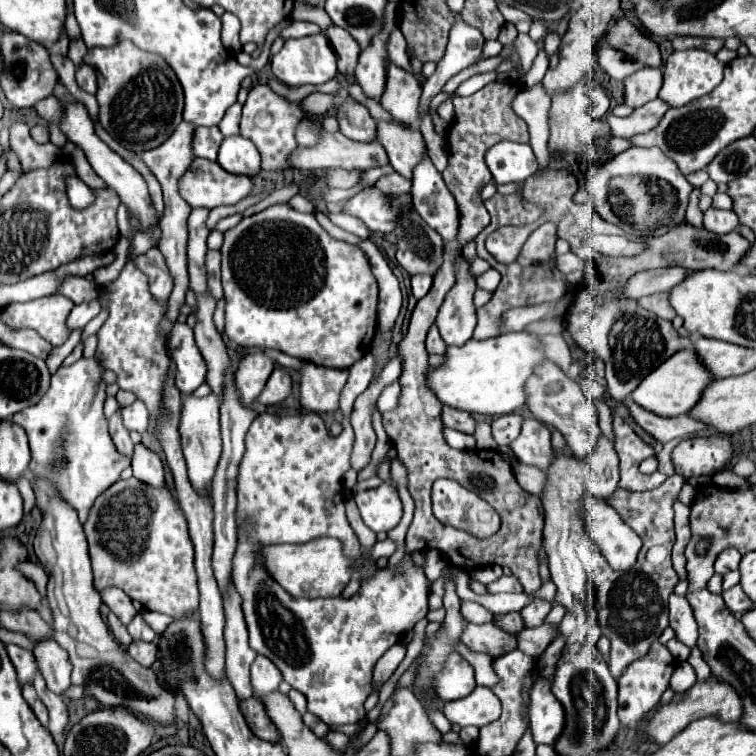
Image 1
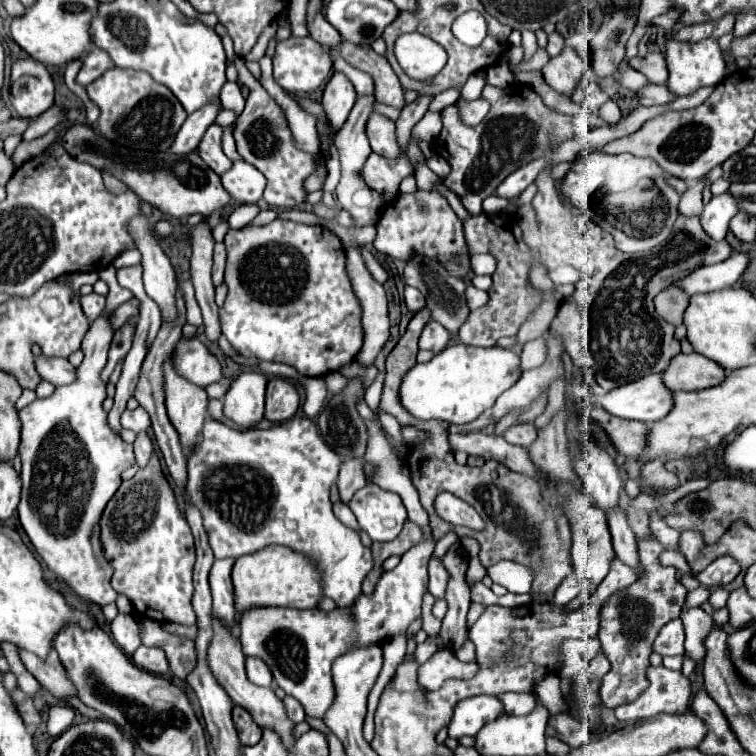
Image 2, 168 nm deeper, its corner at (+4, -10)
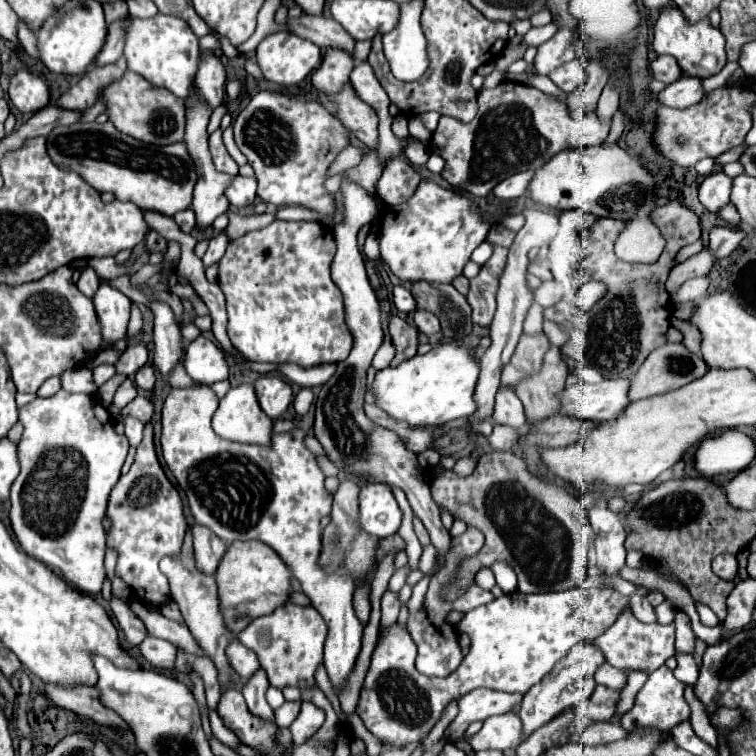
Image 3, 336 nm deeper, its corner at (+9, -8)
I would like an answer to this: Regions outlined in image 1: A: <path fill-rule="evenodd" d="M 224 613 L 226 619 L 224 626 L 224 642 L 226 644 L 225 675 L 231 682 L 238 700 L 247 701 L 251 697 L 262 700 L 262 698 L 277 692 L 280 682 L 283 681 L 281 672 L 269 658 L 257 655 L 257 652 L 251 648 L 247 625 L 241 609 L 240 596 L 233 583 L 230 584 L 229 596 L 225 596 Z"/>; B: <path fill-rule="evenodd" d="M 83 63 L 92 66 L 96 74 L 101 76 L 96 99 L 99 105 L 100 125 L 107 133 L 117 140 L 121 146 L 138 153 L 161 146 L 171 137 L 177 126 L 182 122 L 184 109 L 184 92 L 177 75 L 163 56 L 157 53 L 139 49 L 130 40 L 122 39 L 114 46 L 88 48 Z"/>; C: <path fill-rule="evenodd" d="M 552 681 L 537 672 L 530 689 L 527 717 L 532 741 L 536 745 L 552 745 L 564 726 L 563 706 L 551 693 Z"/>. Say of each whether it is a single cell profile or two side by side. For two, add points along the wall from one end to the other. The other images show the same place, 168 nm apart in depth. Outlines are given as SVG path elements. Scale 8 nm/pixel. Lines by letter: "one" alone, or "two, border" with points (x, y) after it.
A: two, border (258, 655), (249, 666), (249, 680), (254, 696)
B: one
C: one

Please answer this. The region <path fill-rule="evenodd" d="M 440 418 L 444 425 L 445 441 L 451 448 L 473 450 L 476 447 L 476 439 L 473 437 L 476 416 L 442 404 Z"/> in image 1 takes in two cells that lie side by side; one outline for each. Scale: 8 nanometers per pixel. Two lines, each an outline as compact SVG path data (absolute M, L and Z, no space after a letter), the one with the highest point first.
M442 404L440 418L444 427L454 428L454 430L473 435L476 428L476 416L463 410L452 408Z
M444 427L444 437L447 444L458 450L473 450L476 447L475 437L465 432Z

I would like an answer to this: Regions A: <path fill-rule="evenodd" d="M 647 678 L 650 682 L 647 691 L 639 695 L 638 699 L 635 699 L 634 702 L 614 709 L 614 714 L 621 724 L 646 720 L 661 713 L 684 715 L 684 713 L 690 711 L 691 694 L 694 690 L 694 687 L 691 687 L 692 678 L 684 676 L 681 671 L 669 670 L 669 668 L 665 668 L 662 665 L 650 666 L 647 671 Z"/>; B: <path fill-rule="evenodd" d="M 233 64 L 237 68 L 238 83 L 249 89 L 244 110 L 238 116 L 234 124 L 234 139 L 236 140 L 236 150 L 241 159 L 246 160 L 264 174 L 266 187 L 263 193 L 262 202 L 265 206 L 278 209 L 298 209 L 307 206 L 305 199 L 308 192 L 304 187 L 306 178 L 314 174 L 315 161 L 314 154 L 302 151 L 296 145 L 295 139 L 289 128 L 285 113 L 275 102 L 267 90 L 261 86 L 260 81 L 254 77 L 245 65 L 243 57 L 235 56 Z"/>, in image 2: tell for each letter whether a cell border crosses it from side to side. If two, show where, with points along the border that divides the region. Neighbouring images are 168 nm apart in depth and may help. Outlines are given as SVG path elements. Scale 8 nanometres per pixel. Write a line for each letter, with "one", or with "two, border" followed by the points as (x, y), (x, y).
A: one
B: one

